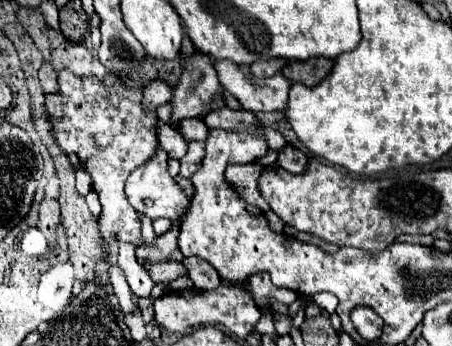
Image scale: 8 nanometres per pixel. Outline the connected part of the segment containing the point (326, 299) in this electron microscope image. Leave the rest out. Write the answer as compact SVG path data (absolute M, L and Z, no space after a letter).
M320 292L320 294L314 294L308 304L316 304L320 306L320 310L326 310L328 314L334 314L336 312L336 306L338 306L338 298L334 294L328 294L328 292Z

